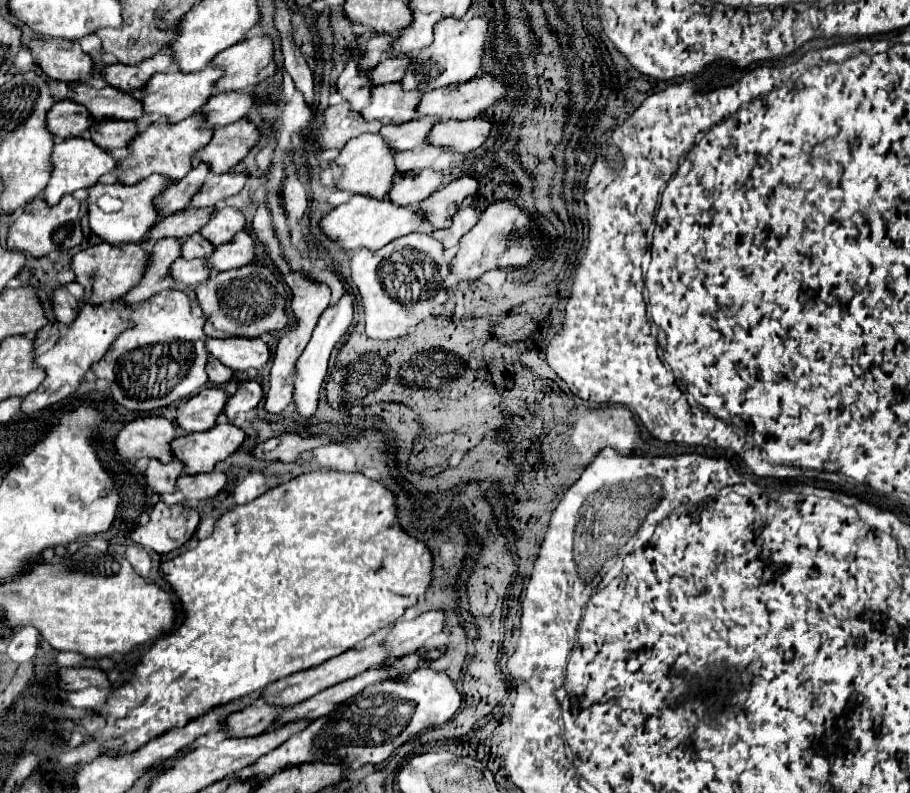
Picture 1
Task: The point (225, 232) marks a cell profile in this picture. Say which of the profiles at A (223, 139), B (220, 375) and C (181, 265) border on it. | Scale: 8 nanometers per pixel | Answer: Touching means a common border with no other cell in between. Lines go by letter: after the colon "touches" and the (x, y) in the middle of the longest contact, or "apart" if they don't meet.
A: apart
B: apart
C: apart

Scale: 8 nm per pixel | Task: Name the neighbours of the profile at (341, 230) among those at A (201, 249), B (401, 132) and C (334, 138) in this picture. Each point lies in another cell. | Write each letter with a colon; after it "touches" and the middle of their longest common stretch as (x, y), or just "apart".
A: apart
B: apart
C: apart

